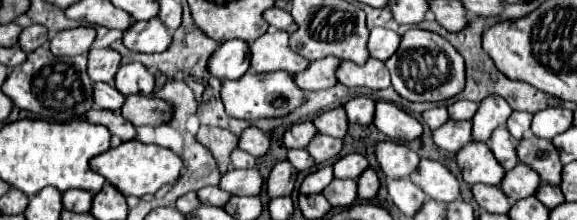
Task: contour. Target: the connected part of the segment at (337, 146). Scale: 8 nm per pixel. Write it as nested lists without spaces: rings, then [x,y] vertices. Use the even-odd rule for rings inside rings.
[[[316,135],[316,139],[312,139],[312,145],[308,145],[308,153],[318,163],[336,159],[340,151],[342,151],[342,141],[340,139],[332,139],[328,135]]]

